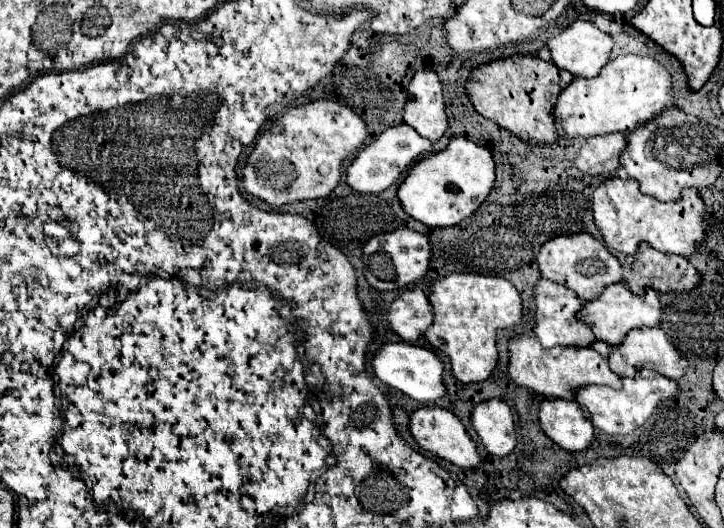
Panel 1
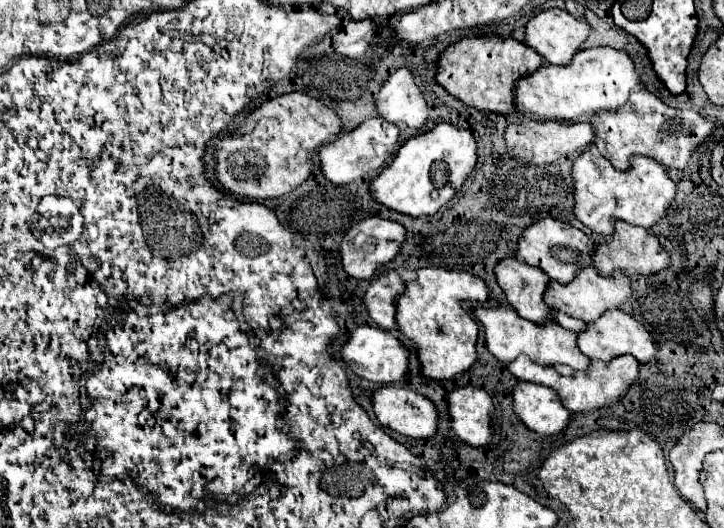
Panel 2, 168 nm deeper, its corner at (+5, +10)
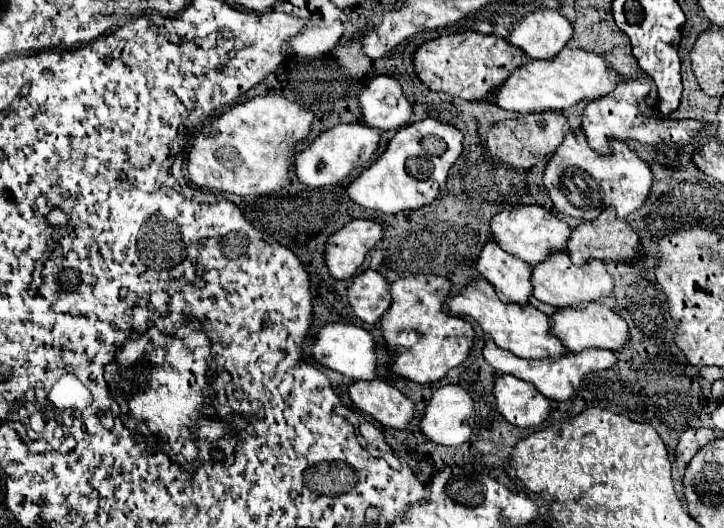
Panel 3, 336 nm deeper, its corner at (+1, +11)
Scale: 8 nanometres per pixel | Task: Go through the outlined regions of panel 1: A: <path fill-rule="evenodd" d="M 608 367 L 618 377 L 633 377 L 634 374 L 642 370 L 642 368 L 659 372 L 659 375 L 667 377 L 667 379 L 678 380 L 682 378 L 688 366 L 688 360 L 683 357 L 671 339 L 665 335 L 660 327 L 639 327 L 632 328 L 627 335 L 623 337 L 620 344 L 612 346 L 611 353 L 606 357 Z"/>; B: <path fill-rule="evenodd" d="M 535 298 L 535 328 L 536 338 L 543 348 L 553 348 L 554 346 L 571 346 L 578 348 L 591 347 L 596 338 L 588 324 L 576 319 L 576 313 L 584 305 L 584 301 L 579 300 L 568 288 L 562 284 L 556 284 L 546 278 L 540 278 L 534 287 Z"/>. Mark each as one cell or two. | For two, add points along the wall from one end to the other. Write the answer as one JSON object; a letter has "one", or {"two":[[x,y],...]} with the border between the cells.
{"A":"one","B":"one"}

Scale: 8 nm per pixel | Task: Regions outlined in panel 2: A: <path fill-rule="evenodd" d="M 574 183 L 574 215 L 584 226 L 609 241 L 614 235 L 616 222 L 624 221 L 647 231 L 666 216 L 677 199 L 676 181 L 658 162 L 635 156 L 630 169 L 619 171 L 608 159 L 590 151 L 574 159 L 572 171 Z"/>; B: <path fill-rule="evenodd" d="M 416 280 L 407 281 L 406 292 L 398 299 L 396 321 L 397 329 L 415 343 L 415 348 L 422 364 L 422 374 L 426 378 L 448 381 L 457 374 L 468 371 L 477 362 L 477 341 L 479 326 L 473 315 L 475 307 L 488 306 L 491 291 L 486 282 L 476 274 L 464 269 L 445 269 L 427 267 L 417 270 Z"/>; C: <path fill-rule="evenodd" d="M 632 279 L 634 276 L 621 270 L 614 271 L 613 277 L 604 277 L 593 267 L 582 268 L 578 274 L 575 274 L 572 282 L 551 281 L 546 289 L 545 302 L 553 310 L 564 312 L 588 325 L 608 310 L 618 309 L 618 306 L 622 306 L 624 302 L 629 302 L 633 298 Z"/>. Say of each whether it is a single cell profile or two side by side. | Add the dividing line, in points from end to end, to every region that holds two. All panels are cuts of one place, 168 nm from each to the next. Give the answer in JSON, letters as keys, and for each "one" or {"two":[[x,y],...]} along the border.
{"A":"one","B":"one","C":"one"}

